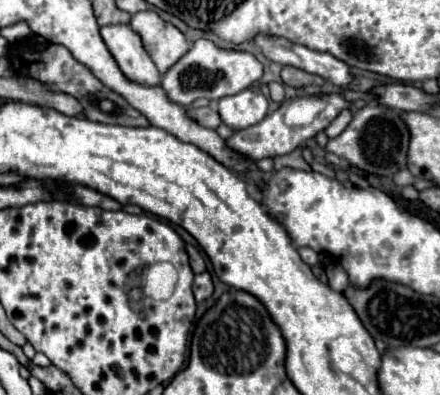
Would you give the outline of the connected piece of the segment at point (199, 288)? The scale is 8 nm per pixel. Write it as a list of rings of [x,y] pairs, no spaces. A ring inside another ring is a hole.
[[[207,271],[195,275],[195,281],[193,281],[193,295],[195,295],[195,299],[197,299],[197,301],[203,301],[203,299],[207,299],[211,293],[213,293],[211,275],[209,275]]]

